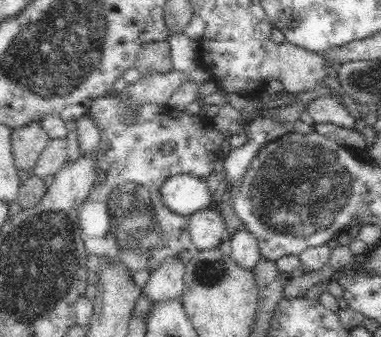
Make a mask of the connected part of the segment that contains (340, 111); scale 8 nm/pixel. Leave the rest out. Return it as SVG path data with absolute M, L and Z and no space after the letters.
M320 95L309 101L307 114L314 120L314 124L335 124L343 128L354 126L356 119L347 111L344 102L333 96Z

